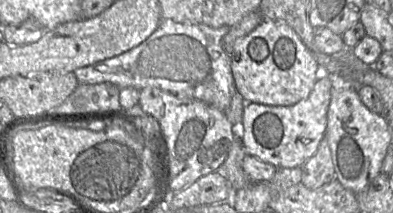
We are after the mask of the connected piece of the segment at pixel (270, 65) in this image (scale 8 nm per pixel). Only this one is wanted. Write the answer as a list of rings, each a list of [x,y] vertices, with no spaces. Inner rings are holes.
[[[268,19],[235,41],[231,71],[236,90],[245,100],[271,106],[291,106],[306,98],[321,72],[314,53],[297,33],[284,21]]]

